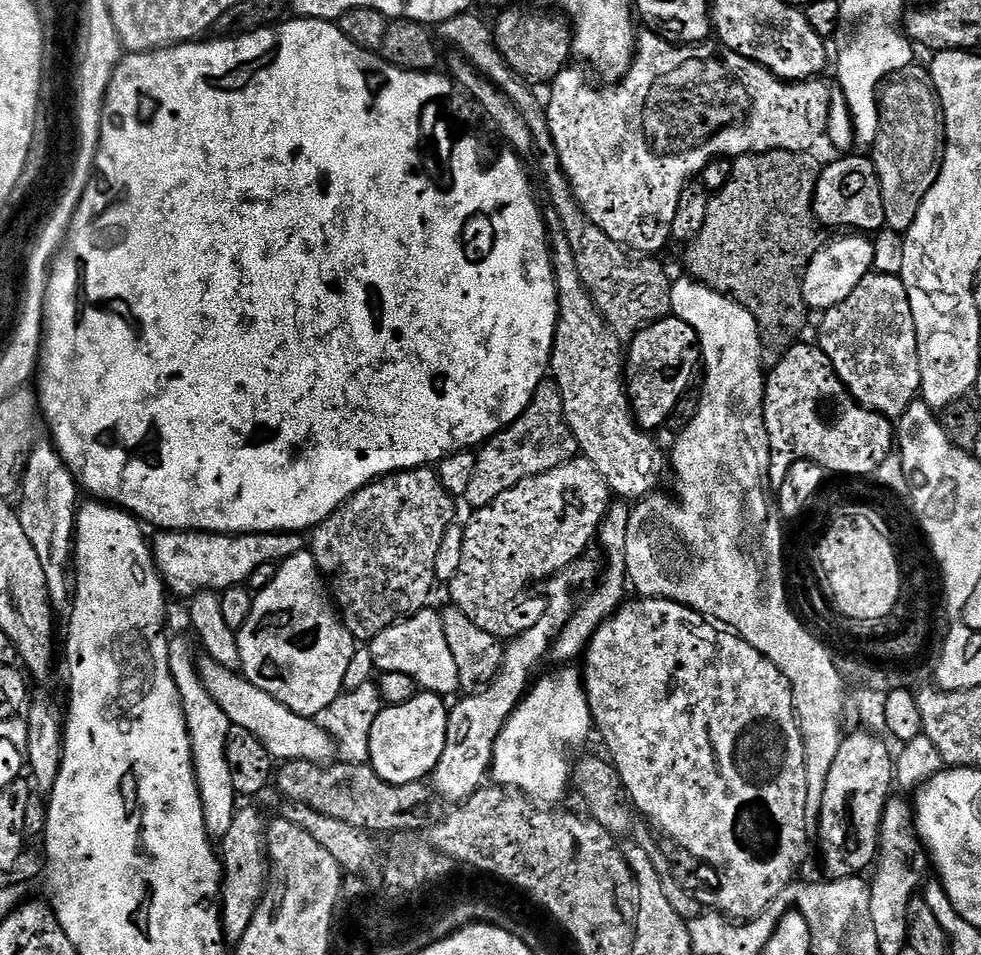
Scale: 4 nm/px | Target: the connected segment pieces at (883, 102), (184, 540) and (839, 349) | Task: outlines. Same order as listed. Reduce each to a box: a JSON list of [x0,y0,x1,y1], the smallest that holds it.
[[870,63,944,233],[151,531,306,598],[818,270,920,418]]

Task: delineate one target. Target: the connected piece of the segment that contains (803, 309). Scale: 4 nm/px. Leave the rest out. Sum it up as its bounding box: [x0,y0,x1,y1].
[687,150,822,370]

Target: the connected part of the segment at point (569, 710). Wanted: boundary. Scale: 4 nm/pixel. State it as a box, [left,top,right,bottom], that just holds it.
[491,666,594,806]

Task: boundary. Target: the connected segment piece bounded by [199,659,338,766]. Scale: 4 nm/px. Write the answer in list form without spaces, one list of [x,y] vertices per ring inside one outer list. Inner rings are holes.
[[[205,659],[199,669],[210,698],[222,706],[230,723],[242,726],[242,730],[250,730],[250,734],[254,734],[277,761],[309,760],[324,766],[337,759],[336,741],[315,719],[294,714],[294,710],[282,706],[282,702],[270,698],[266,690],[258,690],[258,686],[251,684],[239,671],[222,666],[217,660]]]

